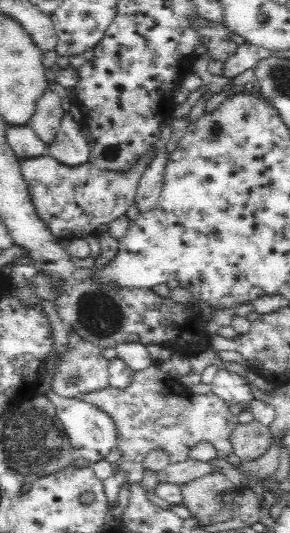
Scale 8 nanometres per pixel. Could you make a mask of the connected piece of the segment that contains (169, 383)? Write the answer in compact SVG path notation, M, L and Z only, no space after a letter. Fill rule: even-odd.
M153 361L151 366L134 374L129 387L106 387L81 394L77 396L77 400L90 403L113 421L116 449L119 451L116 463L125 473L125 479L130 486L141 485L144 473L142 462L151 450L164 450L170 464L189 459L189 450L197 446L201 440L213 444L217 458L232 453L228 438L239 423L228 411L227 403L212 392L195 395L191 389L184 387L169 365Z

